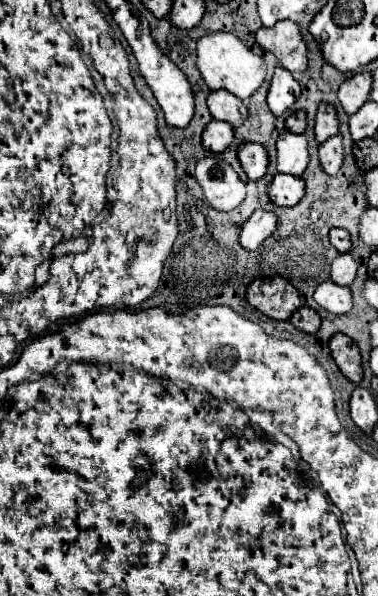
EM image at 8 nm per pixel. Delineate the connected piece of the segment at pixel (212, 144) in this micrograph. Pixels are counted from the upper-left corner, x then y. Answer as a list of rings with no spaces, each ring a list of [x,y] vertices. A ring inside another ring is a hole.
[[[211,120],[203,132],[203,146],[211,152],[223,152],[235,140],[235,130],[231,124]]]

